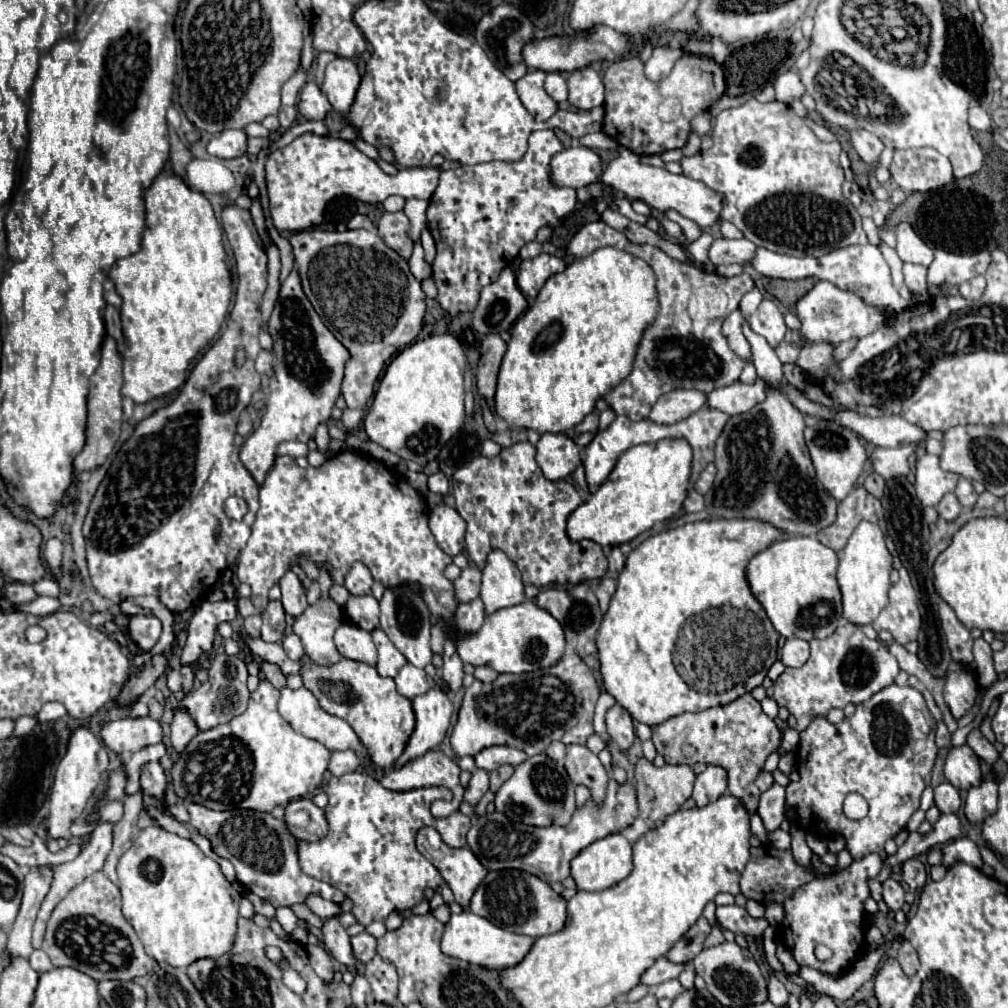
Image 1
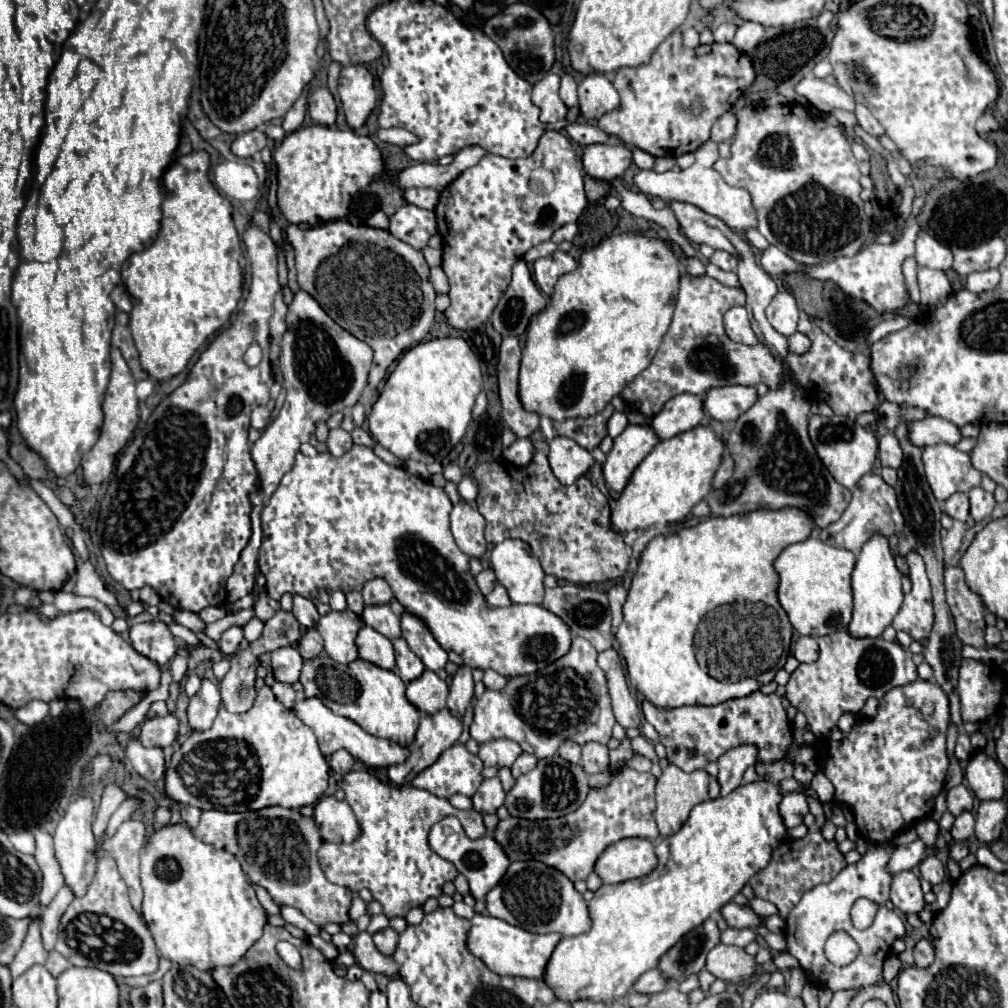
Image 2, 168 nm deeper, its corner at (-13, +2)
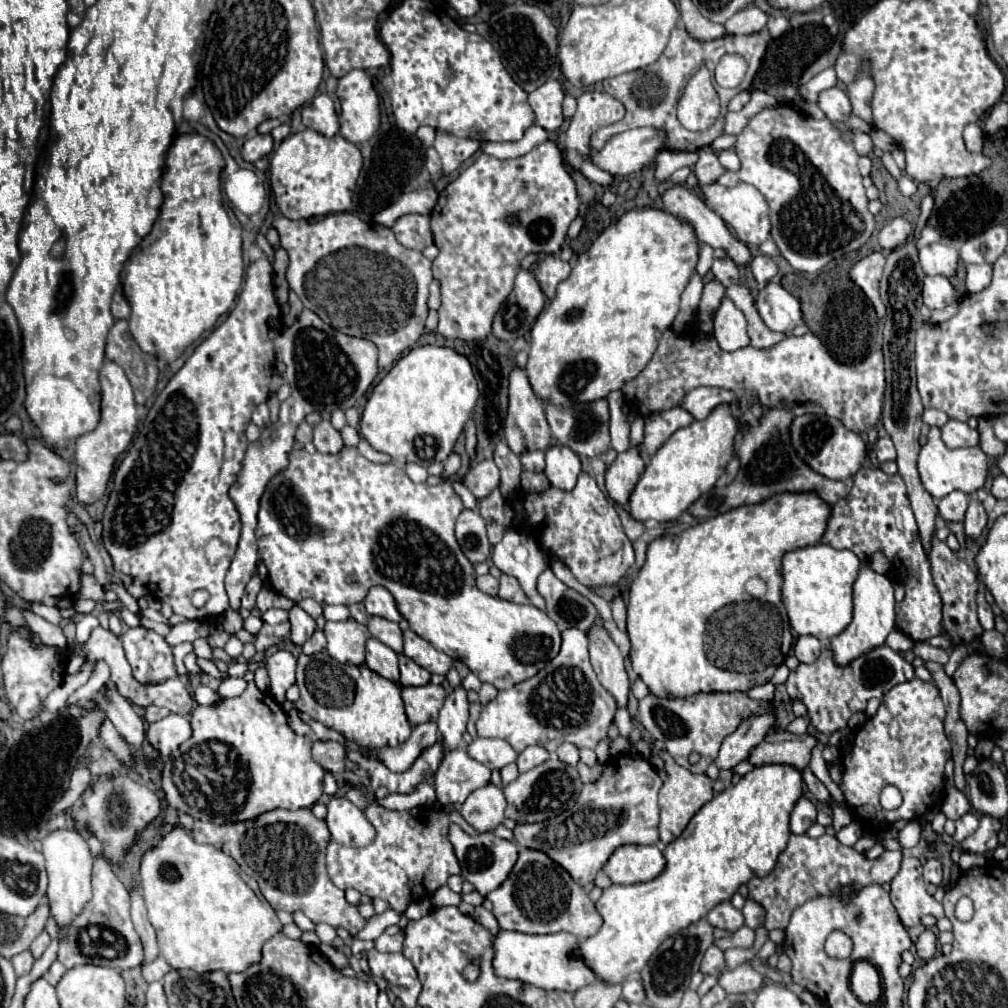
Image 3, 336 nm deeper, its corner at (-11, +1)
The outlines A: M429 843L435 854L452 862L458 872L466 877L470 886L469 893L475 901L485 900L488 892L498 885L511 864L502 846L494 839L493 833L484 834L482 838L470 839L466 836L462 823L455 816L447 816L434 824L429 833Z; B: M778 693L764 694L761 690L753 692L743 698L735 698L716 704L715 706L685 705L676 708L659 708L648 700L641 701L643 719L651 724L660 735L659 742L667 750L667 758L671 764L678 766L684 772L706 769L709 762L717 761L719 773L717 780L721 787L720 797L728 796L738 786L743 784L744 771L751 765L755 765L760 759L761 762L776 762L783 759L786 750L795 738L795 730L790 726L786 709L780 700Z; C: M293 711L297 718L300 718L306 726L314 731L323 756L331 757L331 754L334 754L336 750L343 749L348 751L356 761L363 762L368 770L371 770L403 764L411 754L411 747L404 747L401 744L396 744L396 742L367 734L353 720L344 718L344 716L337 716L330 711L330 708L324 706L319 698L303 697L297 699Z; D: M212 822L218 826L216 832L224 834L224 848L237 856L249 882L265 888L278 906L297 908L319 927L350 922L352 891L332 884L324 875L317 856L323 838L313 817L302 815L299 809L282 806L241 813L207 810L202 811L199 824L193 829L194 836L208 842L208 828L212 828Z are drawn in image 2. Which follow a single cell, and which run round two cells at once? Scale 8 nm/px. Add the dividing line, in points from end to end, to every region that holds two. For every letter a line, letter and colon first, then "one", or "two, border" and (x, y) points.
A: one
B: two, border (759, 758), (757, 756), (757, 747), (753, 743), (740, 743), (730, 747), (717, 761)
C: one
D: one

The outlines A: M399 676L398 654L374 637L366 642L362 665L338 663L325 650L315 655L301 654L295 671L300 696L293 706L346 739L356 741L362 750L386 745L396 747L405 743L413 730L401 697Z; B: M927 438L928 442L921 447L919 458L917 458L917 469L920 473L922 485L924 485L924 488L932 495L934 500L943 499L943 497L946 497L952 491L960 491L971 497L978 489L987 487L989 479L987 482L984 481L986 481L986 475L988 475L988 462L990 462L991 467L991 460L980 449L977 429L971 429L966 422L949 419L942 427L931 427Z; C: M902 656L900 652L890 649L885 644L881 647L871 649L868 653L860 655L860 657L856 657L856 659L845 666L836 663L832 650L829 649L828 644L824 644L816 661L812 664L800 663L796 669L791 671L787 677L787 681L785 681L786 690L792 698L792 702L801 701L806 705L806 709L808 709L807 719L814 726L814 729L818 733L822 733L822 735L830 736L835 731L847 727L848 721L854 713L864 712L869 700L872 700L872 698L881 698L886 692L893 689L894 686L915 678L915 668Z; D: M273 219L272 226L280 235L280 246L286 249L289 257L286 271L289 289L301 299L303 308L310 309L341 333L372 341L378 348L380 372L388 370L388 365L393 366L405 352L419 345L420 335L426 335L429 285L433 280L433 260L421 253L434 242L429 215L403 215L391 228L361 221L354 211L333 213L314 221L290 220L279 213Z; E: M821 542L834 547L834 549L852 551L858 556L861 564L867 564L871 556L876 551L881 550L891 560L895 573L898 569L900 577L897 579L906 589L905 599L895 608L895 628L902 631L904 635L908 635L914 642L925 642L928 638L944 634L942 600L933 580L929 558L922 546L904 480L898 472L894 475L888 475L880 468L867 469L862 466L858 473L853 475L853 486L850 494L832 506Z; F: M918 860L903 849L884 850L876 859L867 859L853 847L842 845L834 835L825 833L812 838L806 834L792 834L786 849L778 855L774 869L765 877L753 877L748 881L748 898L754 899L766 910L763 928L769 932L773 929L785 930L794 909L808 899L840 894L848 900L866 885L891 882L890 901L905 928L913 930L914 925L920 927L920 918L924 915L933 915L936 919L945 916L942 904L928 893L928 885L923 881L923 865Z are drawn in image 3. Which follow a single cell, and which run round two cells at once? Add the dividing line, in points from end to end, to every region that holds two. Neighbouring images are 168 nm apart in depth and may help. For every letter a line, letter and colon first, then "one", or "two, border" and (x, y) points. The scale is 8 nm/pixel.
A: two, border (364, 664), (384, 677), (398, 682)
B: two, border (939, 428), (941, 440), (950, 448), (978, 446)
C: one
D: two, border (391, 228), (394, 236), (404, 246), (420, 251)
E: one
F: two, border (907, 854), (900, 861), (899, 870), (891, 879), (891, 882)

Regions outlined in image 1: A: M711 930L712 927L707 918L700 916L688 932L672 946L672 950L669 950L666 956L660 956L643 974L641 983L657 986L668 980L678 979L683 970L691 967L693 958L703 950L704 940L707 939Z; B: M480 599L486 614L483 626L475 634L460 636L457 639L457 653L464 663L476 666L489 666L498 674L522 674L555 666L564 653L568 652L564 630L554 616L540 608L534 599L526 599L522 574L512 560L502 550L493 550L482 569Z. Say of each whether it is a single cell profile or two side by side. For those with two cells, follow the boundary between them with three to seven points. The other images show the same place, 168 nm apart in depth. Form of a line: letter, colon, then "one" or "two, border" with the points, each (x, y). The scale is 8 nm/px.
A: two, border (665, 957), (672, 961), (688, 962), (690, 964)
B: two, border (526, 599), (507, 607), (501, 607), (486, 615)

